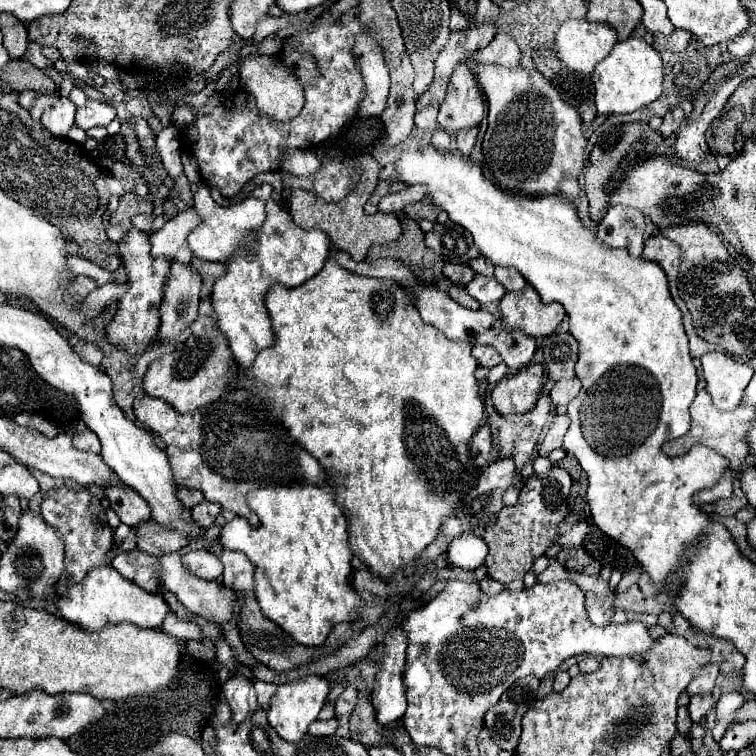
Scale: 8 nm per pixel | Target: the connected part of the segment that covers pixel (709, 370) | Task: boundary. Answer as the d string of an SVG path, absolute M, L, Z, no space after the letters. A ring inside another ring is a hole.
M707 352L701 356L703 366L703 378L707 382L707 392L711 394L715 402L717 396L717 408L735 408L741 402L743 390L747 388L753 370L747 364L741 364L733 358L729 358L725 352Z

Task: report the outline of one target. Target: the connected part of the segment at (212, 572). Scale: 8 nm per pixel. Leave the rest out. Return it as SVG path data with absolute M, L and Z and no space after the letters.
M193 550L181 556L181 560L191 574L203 580L217 580L223 572L223 564L219 562L219 558L207 550Z

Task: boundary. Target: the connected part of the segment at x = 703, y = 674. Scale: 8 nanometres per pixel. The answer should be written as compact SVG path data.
M707 664L707 666L691 680L691 684L687 686L687 692L689 692L691 696L695 696L695 694L709 694L709 692L713 690L713 686L715 686L717 674L719 674L719 666L717 666L717 664Z

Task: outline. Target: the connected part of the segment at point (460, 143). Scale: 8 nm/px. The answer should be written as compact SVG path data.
M477 128L461 130L461 132L457 134L457 150L459 150L463 156L469 156L471 150L473 150L475 138L477 138Z

